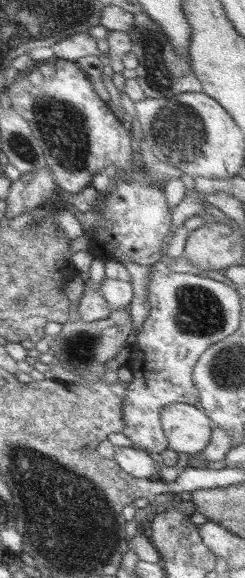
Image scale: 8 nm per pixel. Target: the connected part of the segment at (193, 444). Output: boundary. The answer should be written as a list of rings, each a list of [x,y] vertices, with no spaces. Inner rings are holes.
[[[167,404],[161,410],[161,428],[167,438],[167,448],[177,454],[197,454],[211,438],[211,420],[189,404]]]

